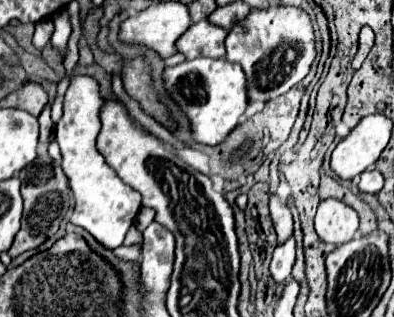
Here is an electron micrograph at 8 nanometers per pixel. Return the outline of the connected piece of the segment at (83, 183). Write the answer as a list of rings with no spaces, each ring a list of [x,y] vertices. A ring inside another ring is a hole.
[[[70,77],[70,87],[64,97],[64,115],[56,125],[56,141],[62,151],[62,169],[76,199],[74,215],[70,221],[90,231],[108,249],[116,249],[122,245],[128,227],[142,207],[142,195],[114,173],[114,169],[104,161],[104,155],[96,147],[96,137],[102,127],[100,111],[104,103],[106,101],[100,93],[100,83],[94,77]]]

